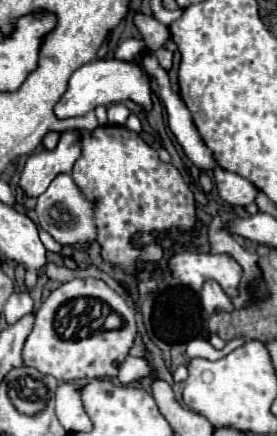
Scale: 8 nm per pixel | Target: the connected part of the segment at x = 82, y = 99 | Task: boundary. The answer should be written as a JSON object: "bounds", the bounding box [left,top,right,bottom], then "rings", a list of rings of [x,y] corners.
{"bounds":[54,59,152,119],"rings":[[[96,59],[92,63],[82,65],[72,75],[72,79],[68,81],[66,93],[62,95],[62,99],[54,107],[54,115],[58,119],[82,117],[82,115],[94,111],[98,105],[108,107],[110,103],[118,103],[118,101],[124,101],[124,99],[130,99],[130,101],[150,109],[152,107],[150,95],[152,95],[150,81],[148,81],[148,77],[142,73],[142,69],[138,65],[118,61],[118,59]]]}

